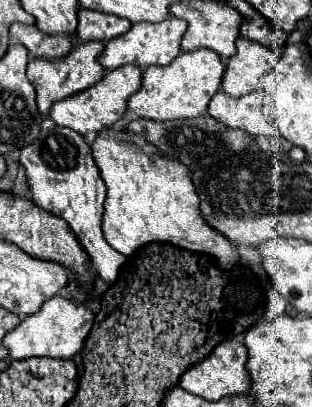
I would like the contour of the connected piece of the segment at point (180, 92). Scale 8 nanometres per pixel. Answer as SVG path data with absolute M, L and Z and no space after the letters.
M197 49L187 51L175 57L165 67L147 67L143 71L143 83L133 97L129 97L127 105L137 117L151 121L169 121L169 119L193 119L207 113L207 105L211 97L221 87L225 65L215 51Z

